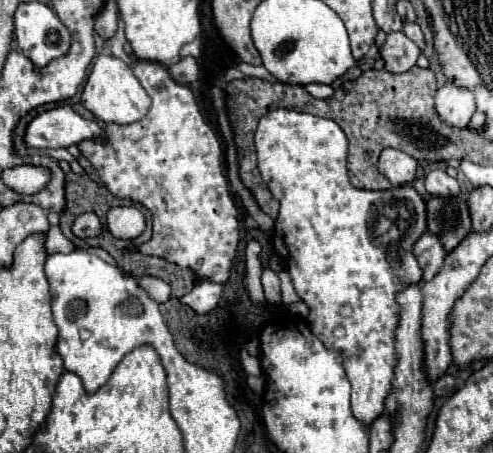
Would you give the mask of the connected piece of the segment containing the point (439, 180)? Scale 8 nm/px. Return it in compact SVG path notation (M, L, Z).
M432 170L426 174L426 190L434 196L458 196L460 186L456 178L450 178L444 170Z

